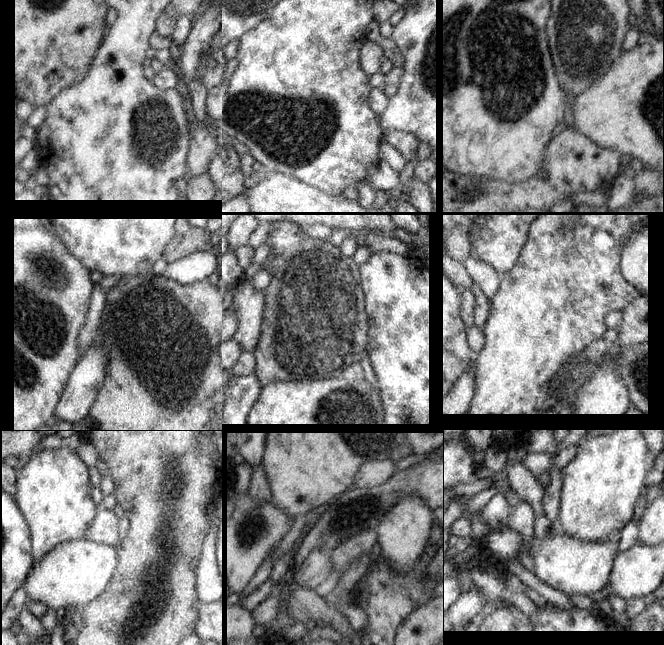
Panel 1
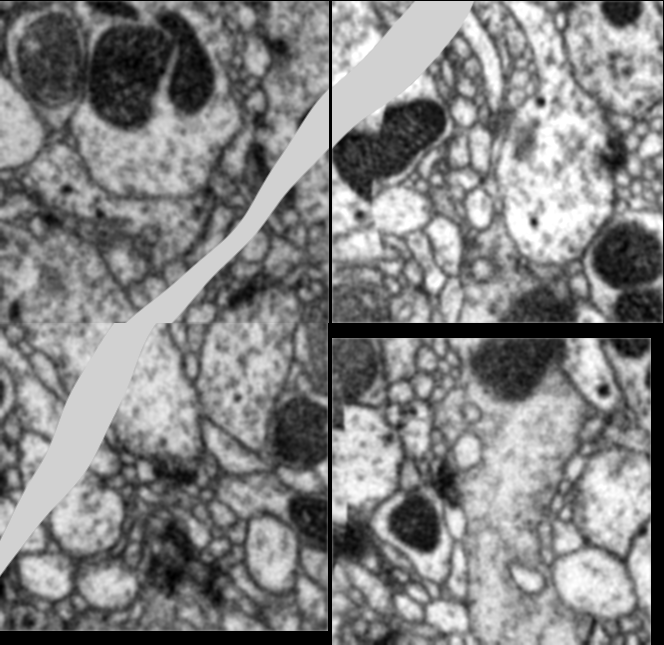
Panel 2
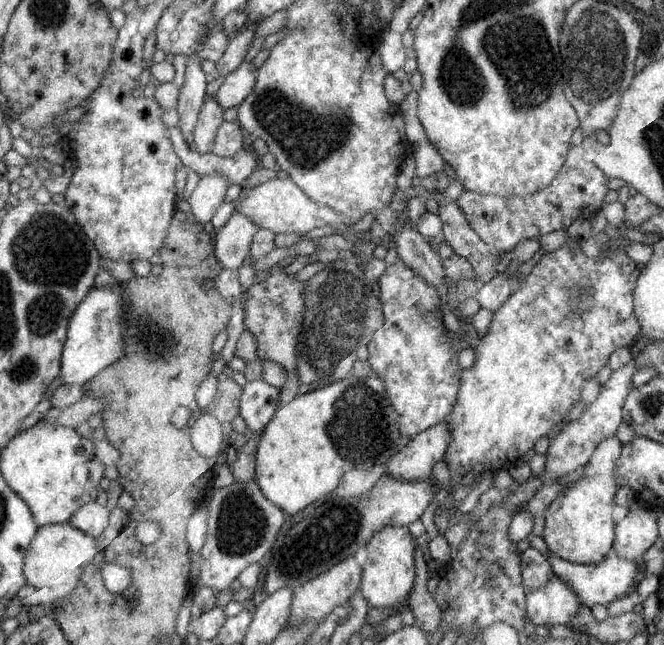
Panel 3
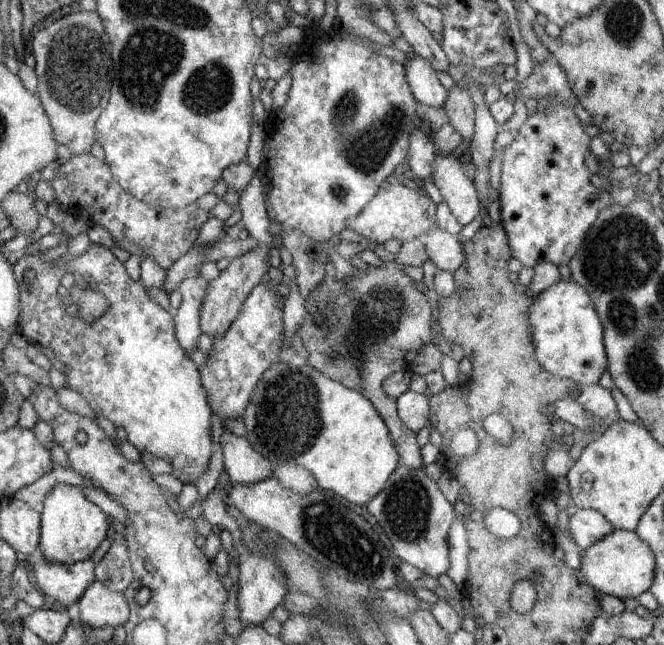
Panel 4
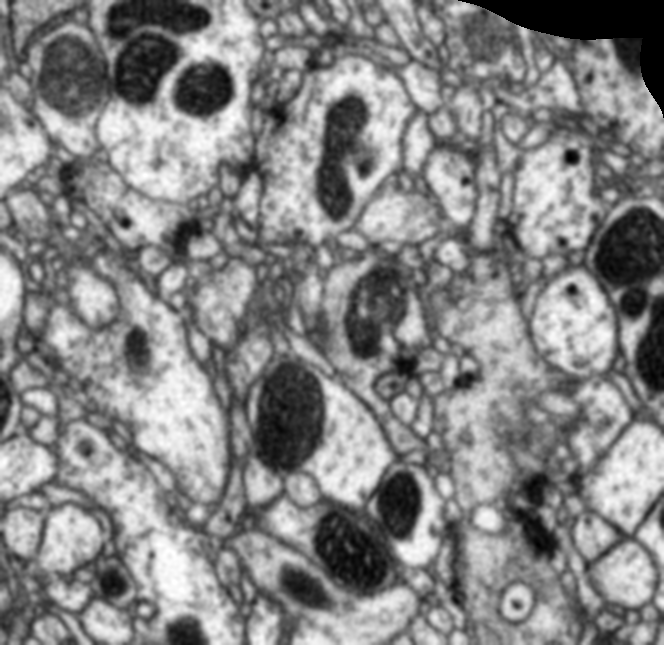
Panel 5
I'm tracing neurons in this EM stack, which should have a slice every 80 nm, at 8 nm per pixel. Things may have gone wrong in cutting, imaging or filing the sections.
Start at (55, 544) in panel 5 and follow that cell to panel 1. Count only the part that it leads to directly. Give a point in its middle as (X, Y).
(600, 490)

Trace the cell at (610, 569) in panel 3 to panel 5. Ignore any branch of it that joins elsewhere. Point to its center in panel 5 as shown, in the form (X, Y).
(72, 596)

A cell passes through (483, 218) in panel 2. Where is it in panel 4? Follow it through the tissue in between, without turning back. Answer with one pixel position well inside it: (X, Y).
(449, 174)

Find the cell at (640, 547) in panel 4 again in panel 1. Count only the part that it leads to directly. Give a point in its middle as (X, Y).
(74, 572)

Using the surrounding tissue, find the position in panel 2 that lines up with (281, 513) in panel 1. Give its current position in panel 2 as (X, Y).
(389, 515)

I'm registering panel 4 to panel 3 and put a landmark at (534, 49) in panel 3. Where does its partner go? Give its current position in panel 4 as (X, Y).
(138, 56)

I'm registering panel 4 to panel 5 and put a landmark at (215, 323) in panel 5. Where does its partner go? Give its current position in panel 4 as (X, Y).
(210, 325)

